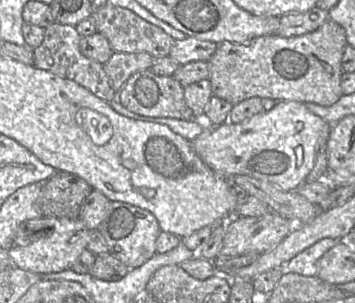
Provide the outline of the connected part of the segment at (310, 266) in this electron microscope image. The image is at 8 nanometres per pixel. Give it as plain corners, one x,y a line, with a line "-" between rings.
323,238
312,244
311,246
307,247
300,253
298,253
296,256
294,256
292,259
290,259
287,262
284,262
279,267
274,269
279,269
282,274
288,274
288,273
297,273
305,276
317,276
318,268
317,268
317,262
321,258
321,256
328,251
330,248
335,246
339,242
338,239
334,238

